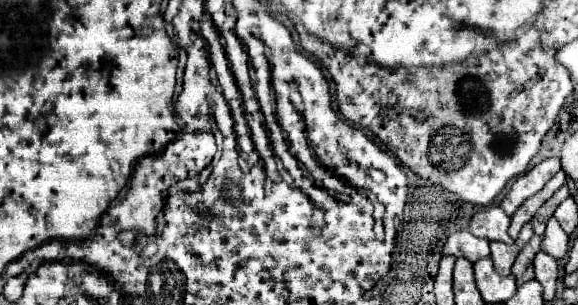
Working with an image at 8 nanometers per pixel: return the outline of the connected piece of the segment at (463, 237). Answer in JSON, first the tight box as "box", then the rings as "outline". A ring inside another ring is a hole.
{"box":[442,229,490,263],"outline":[[[462,229],[458,233],[452,233],[442,249],[442,255],[452,255],[452,257],[464,257],[472,263],[476,263],[478,259],[484,259],[490,255],[488,249],[488,241],[480,239],[476,235],[472,235],[468,229]]]}

